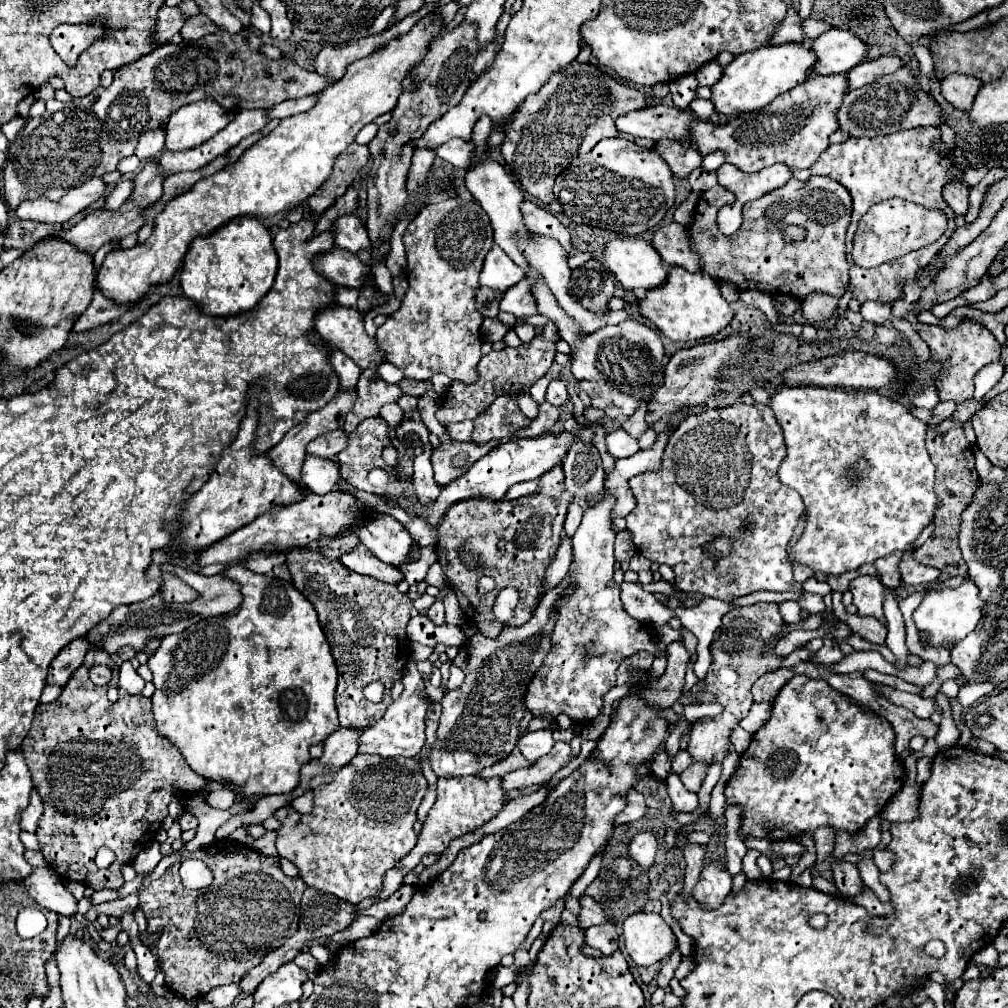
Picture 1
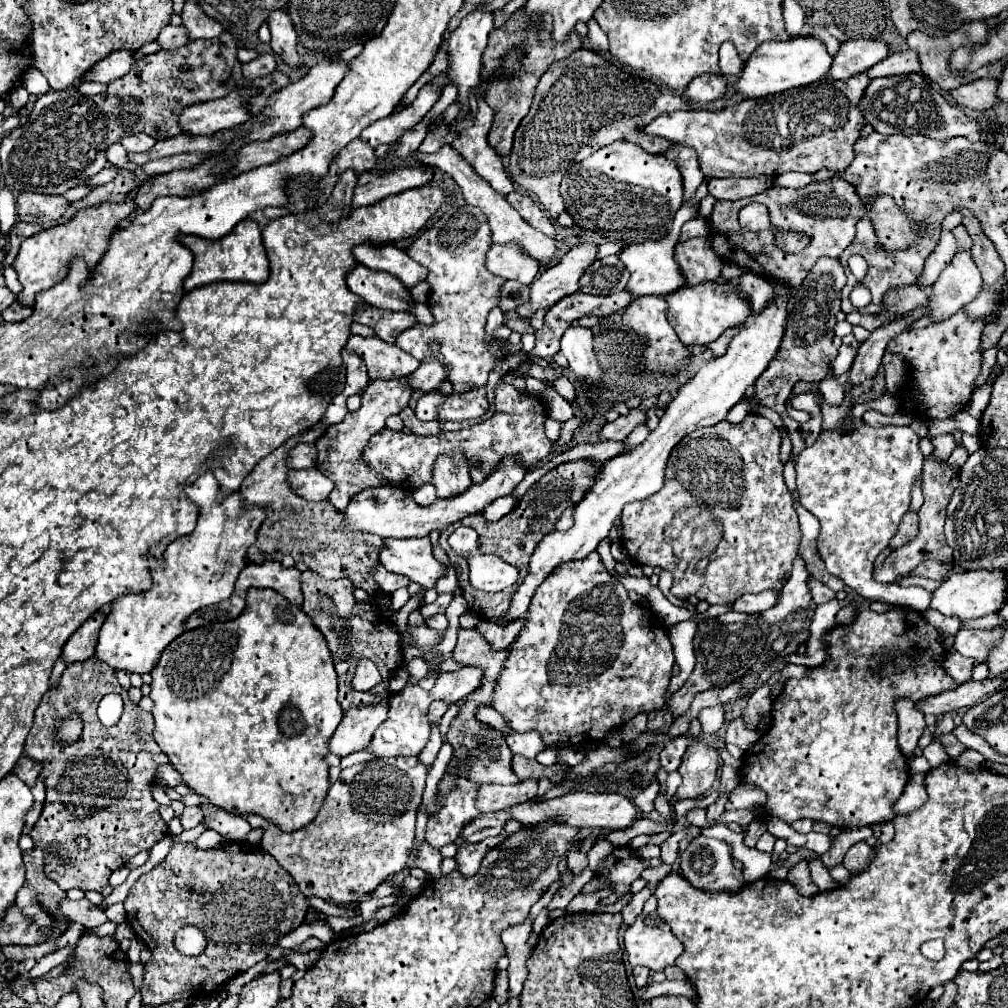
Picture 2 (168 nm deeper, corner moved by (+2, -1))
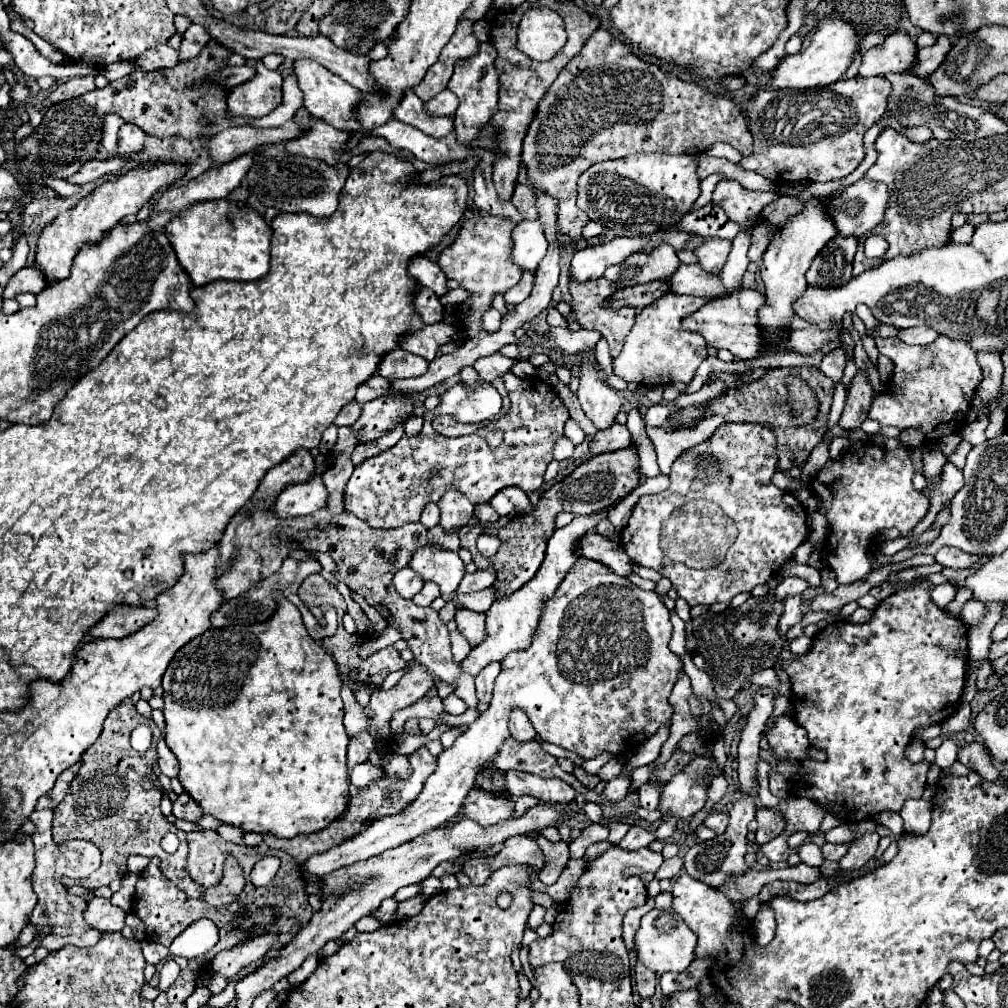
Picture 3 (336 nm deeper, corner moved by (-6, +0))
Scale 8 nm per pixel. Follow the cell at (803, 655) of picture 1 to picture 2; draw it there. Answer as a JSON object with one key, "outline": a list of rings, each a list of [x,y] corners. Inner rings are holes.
{"outline":[[[763,685],[763,687],[759,687],[759,689],[755,689],[751,693],[751,697],[749,697],[749,701],[747,701],[747,705],[745,705],[743,713],[741,713],[745,727],[747,729],[755,729],[757,723],[759,723],[759,719],[761,719],[761,715],[765,715],[769,711],[771,711],[769,687]]]}

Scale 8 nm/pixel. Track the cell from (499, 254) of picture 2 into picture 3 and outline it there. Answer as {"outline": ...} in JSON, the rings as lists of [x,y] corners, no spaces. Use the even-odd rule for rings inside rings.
{"outline":[[[523,220],[511,232],[511,256],[523,272],[535,272],[547,252],[547,240],[539,220]]]}

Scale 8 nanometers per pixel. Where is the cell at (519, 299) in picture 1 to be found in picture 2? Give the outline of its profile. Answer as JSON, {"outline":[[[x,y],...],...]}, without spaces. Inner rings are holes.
{"outline":[[[583,243],[567,251],[561,263],[553,265],[531,283],[531,299],[529,303],[523,303],[517,309],[517,313],[521,317],[531,317],[535,311],[555,305],[565,295],[577,293],[581,275],[587,271],[587,267],[595,263],[595,259],[597,259],[595,243]]]}

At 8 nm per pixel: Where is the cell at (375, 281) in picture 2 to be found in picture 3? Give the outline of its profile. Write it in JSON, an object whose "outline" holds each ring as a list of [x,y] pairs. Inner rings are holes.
{"outline":[[[419,286],[415,290],[413,306],[425,324],[435,324],[443,318],[443,306],[439,304],[439,298],[425,286]]]}

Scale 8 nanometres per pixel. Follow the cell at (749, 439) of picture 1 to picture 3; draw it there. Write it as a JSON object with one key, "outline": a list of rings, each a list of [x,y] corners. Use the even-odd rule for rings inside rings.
{"outline":[[[721,424],[711,438],[689,448],[673,462],[669,474],[671,486],[667,490],[639,498],[629,524],[621,532],[627,556],[635,564],[649,566],[667,576],[689,606],[729,602],[737,594],[765,584],[785,562],[793,560],[797,546],[809,534],[807,512],[797,496],[769,486],[771,476],[777,472],[777,462],[777,440],[771,428],[763,428],[763,424]],[[699,498],[719,504],[739,530],[727,556],[715,568],[703,568],[703,560],[685,560],[685,544],[677,544],[679,526],[675,526],[673,534],[673,526],[669,524],[685,502]],[[669,564],[685,564],[701,572],[669,572]]]}

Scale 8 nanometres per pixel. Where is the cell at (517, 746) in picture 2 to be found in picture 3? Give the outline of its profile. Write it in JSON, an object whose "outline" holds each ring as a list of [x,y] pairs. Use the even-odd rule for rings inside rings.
{"outline":[[[513,710],[511,712],[509,730],[511,730],[511,736],[519,742],[531,742],[531,740],[537,738],[537,732],[535,732],[533,724],[529,722],[529,718],[525,716],[523,710]]]}

